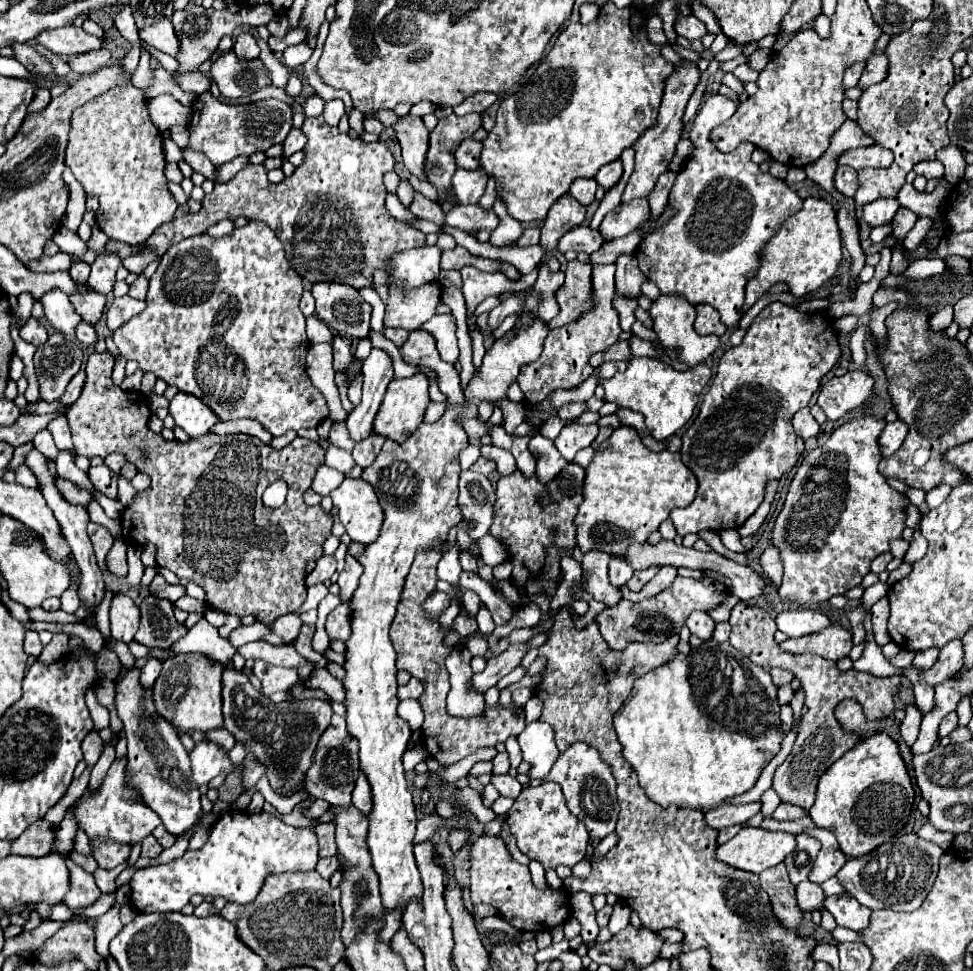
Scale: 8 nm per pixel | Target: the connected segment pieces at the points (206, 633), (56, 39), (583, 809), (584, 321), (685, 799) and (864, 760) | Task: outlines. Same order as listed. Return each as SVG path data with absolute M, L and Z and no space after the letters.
M200 620L196 626L192 626L188 630L184 640L180 640L176 646L172 646L168 650L150 648L148 658L136 660L136 666L140 666L142 662L146 662L150 658L160 658L162 660L162 658L168 658L170 654L180 654L180 652L202 652L206 656L212 656L212 658L222 660L224 664L228 664L228 660L232 660L236 648L226 638L222 638L218 634L218 628L214 628L206 620Z
M64 26L64 28L40 32L40 36L36 36L36 42L60 56L102 48L102 40L98 40L92 34L86 34L78 26Z
M584 742L572 744L568 748L568 752L558 756L558 760L552 766L550 774L546 776L546 780L552 780L562 786L570 812L586 824L592 840L602 840L616 830L616 818L618 818L618 810L620 810L618 798L616 798L616 782L610 772L610 766L600 760L596 748L592 748Z
M614 264L594 266L594 270L592 270L592 308L586 310L584 314L580 314L580 318L574 320L572 324L550 330L544 340L544 350L542 350L540 358L522 368L522 374L518 376L516 382L526 396L526 404L542 402L556 388L572 388L572 386L578 386L580 382L584 382L592 372L588 358L596 352L610 348L618 340L618 334L622 330L620 330L620 322L618 322L618 312L612 306L614 272L616 272Z
M706 640L702 646L692 648L692 652L688 656L680 654L672 662L668 662L664 666L658 666L658 668L650 670L648 674L644 674L642 678L638 678L634 682L632 696L620 708L620 712L616 712L616 716L614 716L614 728L616 728L616 734L618 734L618 742L624 746L622 754L630 762L630 766L636 770L640 786L644 788L644 792L650 800L654 800L662 808L668 808L670 804L676 804L678 808L696 808L696 810L704 810L704 812L724 804L726 800L732 800L740 794L752 790L754 784L758 782L762 770L766 768L766 764L780 752L780 746L782 746L782 740L784 740L784 732L780 728L778 686L772 682L772 676L764 668L752 664L742 652L732 648L728 642L718 644L714 640Z
M876 732L860 740L820 776L810 818L816 826L834 832L840 850L848 858L860 858L900 834L910 818L914 796L898 744L886 732Z

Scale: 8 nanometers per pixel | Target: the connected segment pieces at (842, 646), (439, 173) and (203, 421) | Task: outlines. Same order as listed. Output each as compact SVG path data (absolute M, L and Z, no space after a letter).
M832 624L824 632L800 638L786 638L778 644L782 652L814 654L826 660L840 660L852 650L852 634L840 624Z
M472 112L472 114L466 114L466 116L456 116L456 114L450 114L446 118L440 118L438 120L438 126L432 130L430 134L430 150L428 150L428 156L426 156L426 176L430 180L430 184L436 184L438 186L438 202L444 200L446 194L452 196L452 200L456 202L454 198L454 192L450 188L450 178L452 174L456 172L456 162L454 162L454 152L458 148L458 144L464 140L464 138L470 138L476 130L482 128L482 112Z
M178 392L172 402L168 412L174 416L176 424L186 430L190 438L204 436L212 424L220 422L218 416L196 396L188 396L184 392Z

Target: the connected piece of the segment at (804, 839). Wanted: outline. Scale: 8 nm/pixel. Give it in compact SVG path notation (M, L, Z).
M798 834L796 836L796 850L790 852L784 860L792 884L800 884L802 880L808 880L812 872L812 864L816 862L816 856L820 852L820 840L808 836L808 834Z

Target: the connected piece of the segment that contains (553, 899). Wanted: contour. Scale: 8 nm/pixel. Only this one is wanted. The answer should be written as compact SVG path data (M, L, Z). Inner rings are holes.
M478 836L476 842L470 844L470 896L472 902L482 902L488 904L492 908L498 910L500 918L506 920L508 924L512 924L516 930L520 932L542 932L542 930L552 930L556 926L562 926L570 914L570 894L562 888L552 888L550 884L546 884L546 888L536 888L532 882L532 874L528 870L526 864L520 864L512 858L512 854L506 850L504 840L498 836Z

